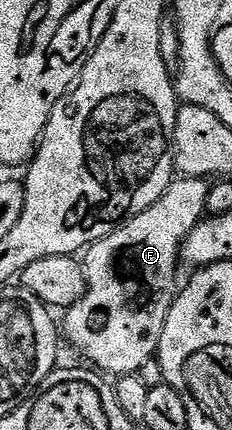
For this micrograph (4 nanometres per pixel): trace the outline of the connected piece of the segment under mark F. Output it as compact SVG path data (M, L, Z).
M177 177L166 188L166 192L162 192L162 196L150 204L150 208L121 222L105 238L92 243L83 251L82 265L88 290L80 300L67 307L65 314L68 315L64 322L62 318L62 334L86 357L92 358L93 367L112 376L123 376L139 372L146 360L157 357L162 328L166 328L166 316L178 293L176 265L179 267L182 262L180 247L197 222L205 217L208 187L209 183L202 178Z

